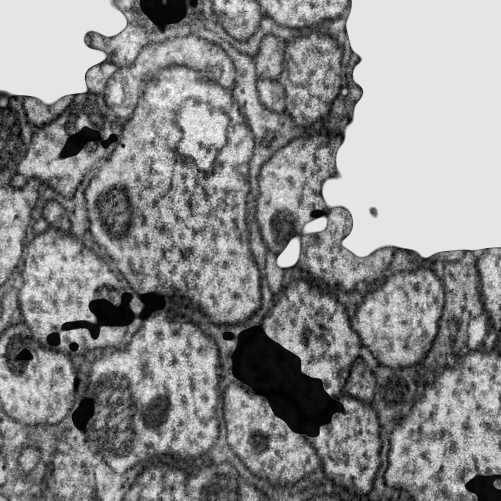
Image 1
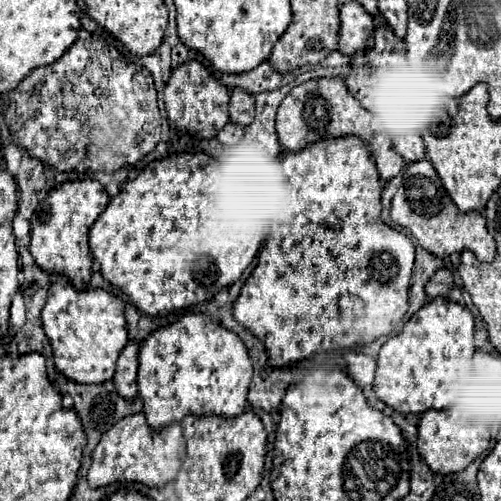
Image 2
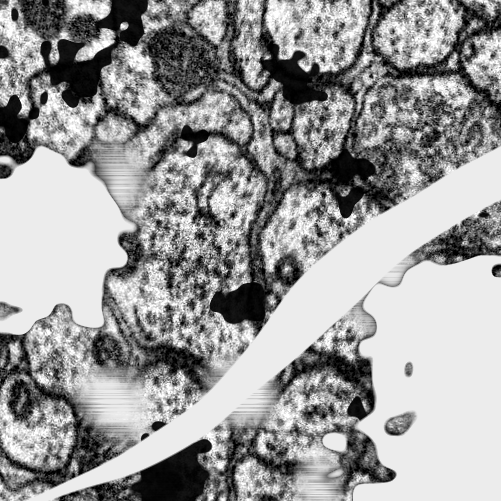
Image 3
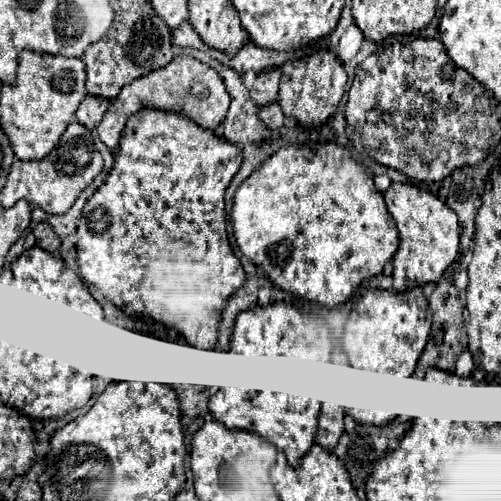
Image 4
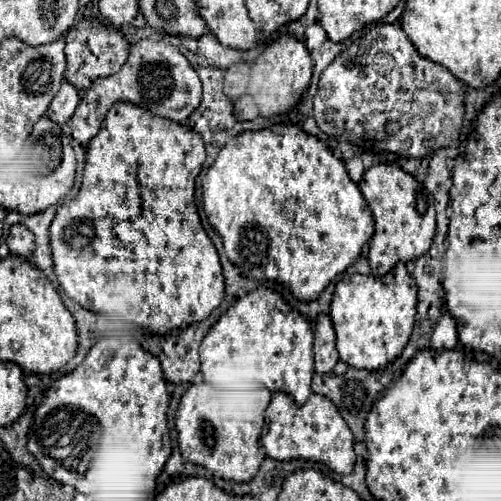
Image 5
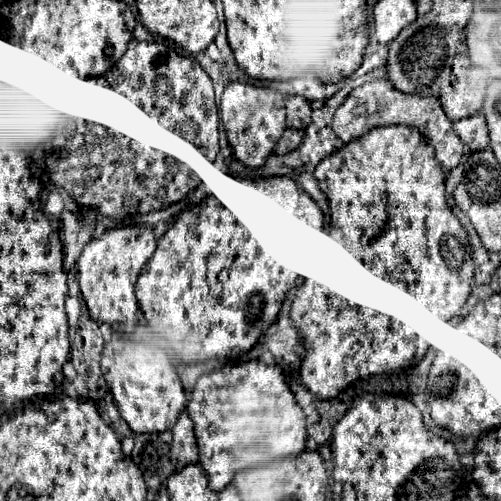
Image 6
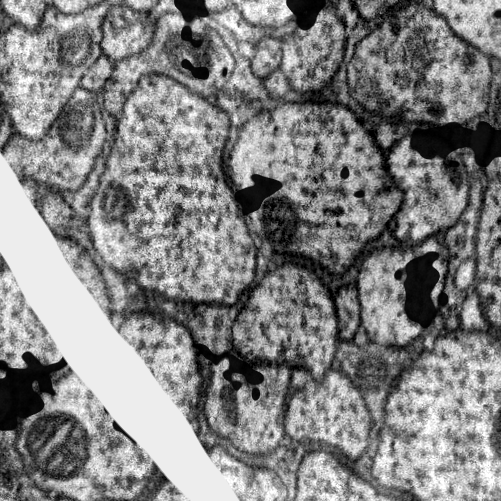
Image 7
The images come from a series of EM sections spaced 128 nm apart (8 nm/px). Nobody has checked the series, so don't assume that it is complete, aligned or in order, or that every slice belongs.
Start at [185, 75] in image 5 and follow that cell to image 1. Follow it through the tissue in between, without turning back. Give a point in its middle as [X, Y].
[125, 89]

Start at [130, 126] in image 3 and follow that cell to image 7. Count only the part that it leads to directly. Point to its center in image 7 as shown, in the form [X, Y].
[93, 81]

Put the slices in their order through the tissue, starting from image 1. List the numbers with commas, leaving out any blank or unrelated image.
1, 3, 6, 4, 2, 5, 7

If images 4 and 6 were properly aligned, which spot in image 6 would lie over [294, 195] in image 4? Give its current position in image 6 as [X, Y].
[247, 245]

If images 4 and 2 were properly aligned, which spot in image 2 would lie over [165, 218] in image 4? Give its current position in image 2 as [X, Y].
[322, 244]

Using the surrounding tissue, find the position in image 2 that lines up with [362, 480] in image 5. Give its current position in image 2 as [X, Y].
[80, 488]

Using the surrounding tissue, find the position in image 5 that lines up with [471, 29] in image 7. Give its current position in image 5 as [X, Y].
[439, 49]

